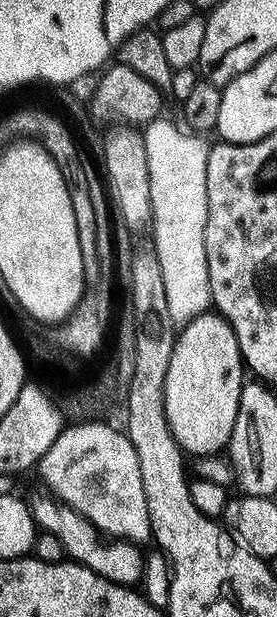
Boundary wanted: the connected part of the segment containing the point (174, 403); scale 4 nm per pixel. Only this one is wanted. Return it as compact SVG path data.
M207 311L185 322L164 372L164 412L174 438L187 454L217 454L236 427L244 384L242 349L233 327L217 311Z

